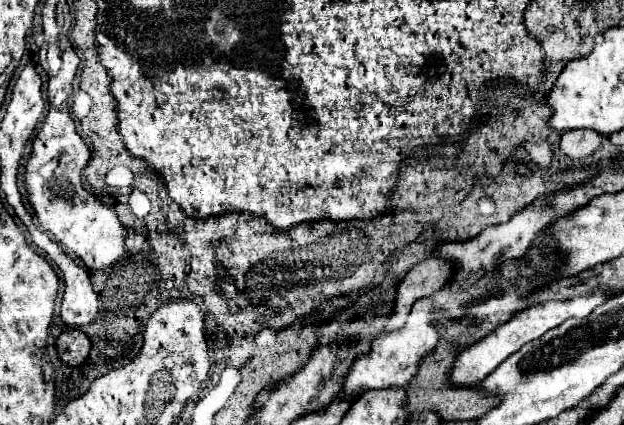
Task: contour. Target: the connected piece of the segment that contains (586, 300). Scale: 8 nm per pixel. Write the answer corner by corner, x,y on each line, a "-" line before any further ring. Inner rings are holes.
600,290
586,294
586,296
578,296
572,300
564,300
564,302
544,302
532,308
522,310
520,314
516,314
510,322
502,324
500,328
496,328
496,332
488,334
484,340
472,344
472,348
466,348
460,352
460,356
456,358
454,370
452,370
452,384
454,386
474,386
476,382
484,380
484,376
488,376
488,372
494,372
508,356
512,356
514,352
518,352
526,342
532,342
536,338
540,338
544,332
560,326
566,318
584,318
588,316
596,306
600,306
602,302
606,302
608,296
602,294

